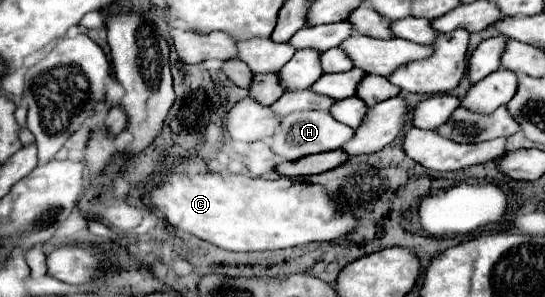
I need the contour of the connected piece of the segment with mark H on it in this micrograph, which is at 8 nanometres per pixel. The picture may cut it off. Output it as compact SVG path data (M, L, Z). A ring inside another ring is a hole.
M298 111L282 117L280 129L272 137L272 151L278 155L282 161L296 161L302 155L312 155L312 153L322 153L334 151L341 148L348 139L354 137L354 129L348 125L336 121L330 111Z

